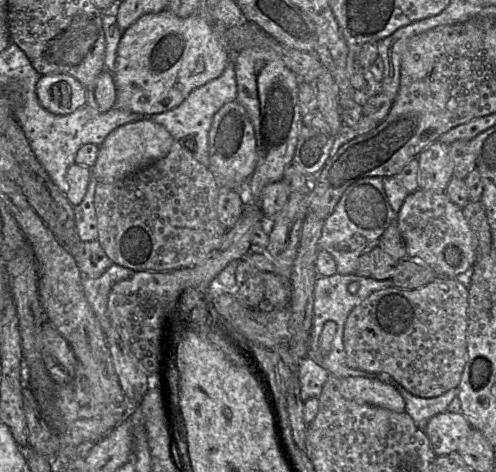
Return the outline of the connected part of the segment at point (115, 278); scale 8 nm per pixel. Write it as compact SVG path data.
M112 264L97 278L91 279L82 275L82 284L86 298L97 317L103 316L107 312L108 295L112 286L117 282L132 277L135 272L130 268Z

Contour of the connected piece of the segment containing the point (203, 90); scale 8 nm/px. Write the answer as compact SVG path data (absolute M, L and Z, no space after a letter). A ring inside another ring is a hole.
M235 47L230 52L230 63L224 72L218 78L211 80L193 90L189 96L176 108L150 117L154 121L163 126L175 140L186 141L192 140L193 153L195 158L208 167L209 164L209 131L212 125L213 117L216 112L226 103L237 99L237 81L235 73L235 59L241 50Z

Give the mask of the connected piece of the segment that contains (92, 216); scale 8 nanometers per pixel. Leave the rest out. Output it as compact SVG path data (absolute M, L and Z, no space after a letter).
M93 174L83 200L74 206L75 226L83 242L98 240L97 216L95 211L95 190L98 182L93 182Z

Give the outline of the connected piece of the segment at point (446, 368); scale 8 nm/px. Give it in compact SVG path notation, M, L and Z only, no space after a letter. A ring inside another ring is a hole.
M466 276L463 277L462 280L457 280L455 278L450 277L436 277L432 282L426 284L425 286L419 289L414 290L406 290L397 287L388 287L381 290L377 290L371 293L367 298L365 298L358 306L356 306L351 311L345 323L344 345L346 354L349 357L349 359L346 361L346 365L367 372L388 373L396 381L398 381L407 391L418 397L435 397L445 393L450 389L457 388L467 359L467 311L468 288L466 284Z

